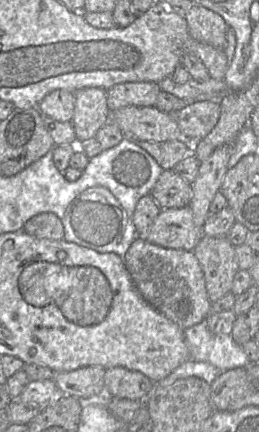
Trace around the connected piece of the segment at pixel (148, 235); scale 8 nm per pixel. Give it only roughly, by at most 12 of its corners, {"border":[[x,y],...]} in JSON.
{"border":[[161,209],[139,236],[193,251],[204,234],[192,209]]}

